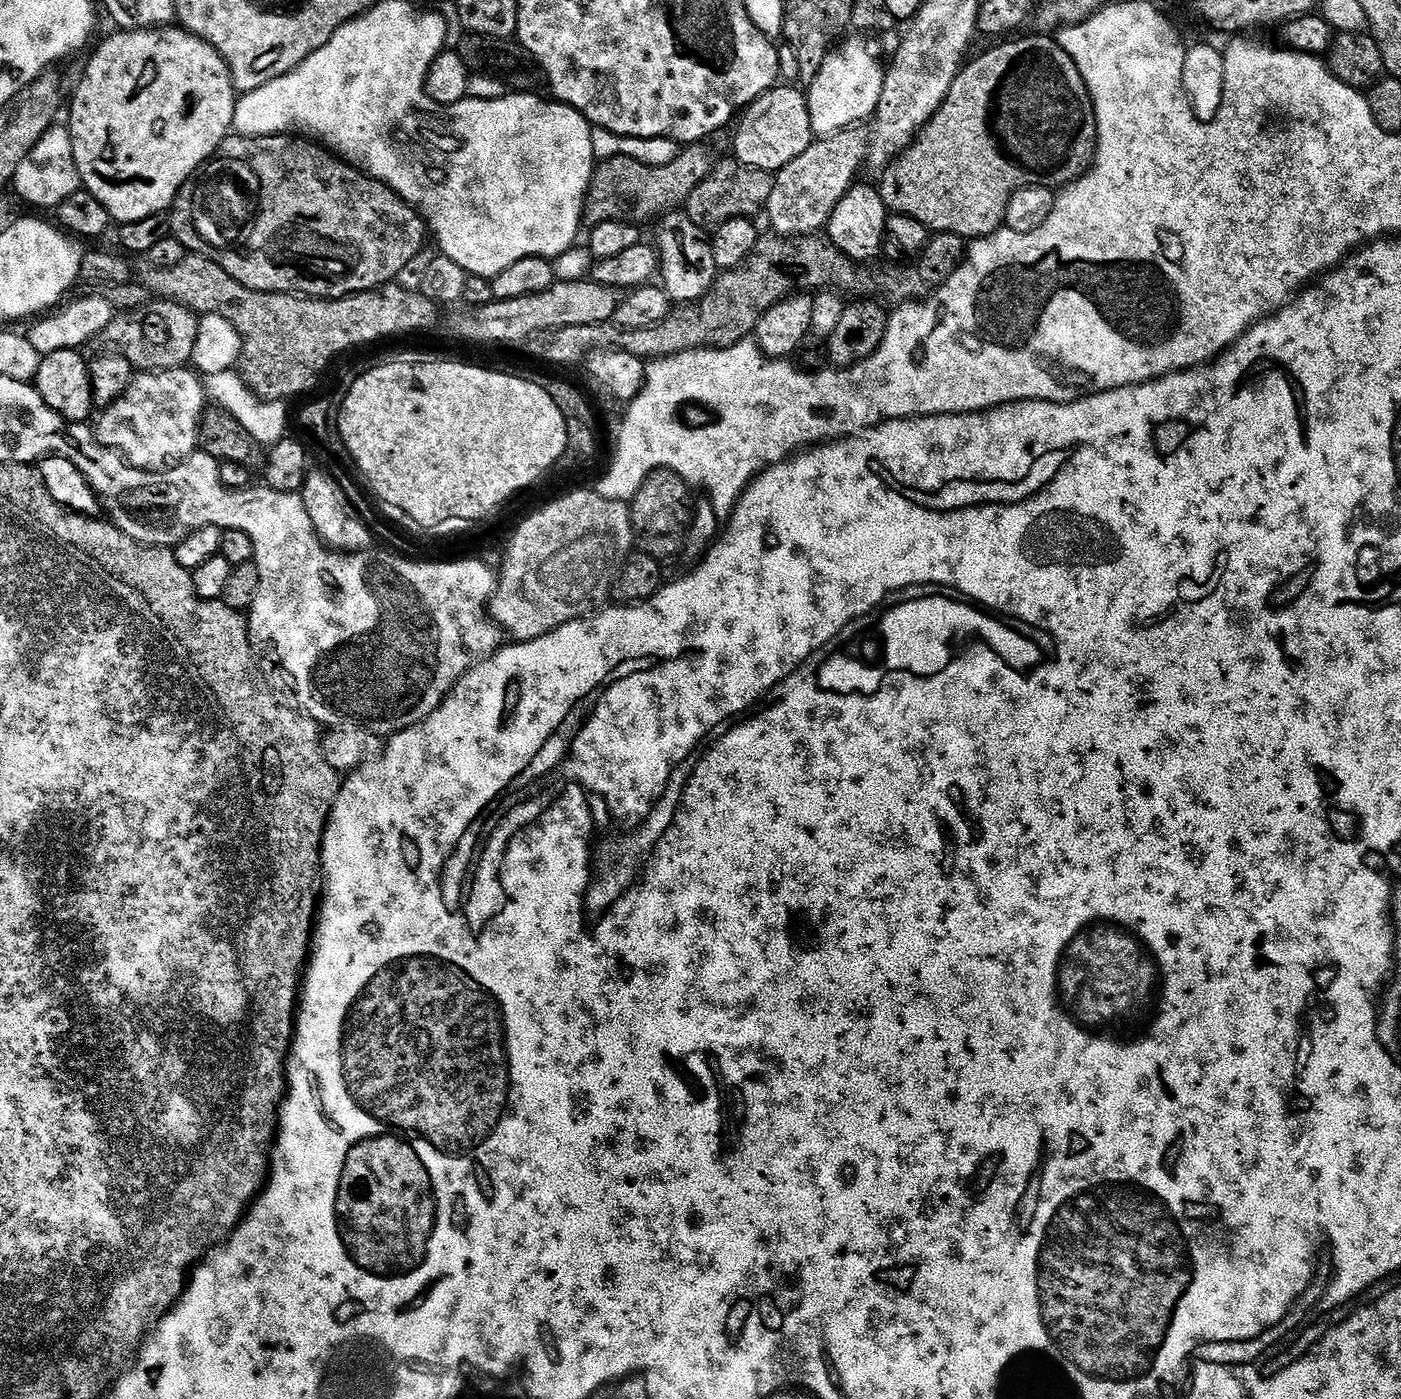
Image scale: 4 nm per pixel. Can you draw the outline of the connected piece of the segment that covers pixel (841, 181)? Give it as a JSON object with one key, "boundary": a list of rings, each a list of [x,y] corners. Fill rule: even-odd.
{"boundary":[[[853,126],[845,128],[842,132],[835,132],[832,136],[813,139],[806,154],[798,154],[794,162],[790,162],[781,172],[775,173],[768,189],[768,202],[766,213],[768,220],[772,223],[771,231],[775,235],[783,236],[811,236],[819,233],[828,223],[831,212],[834,211],[839,200],[848,192],[856,179],[856,171],[863,165],[866,160],[867,148],[870,143],[870,136],[867,131],[863,132],[863,127]]]}

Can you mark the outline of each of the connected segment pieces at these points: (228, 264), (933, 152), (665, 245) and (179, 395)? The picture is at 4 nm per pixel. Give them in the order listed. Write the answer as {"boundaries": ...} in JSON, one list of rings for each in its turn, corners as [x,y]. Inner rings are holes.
{"boundaries":[[[[232,134],[220,146],[240,148],[240,154],[244,148],[250,148],[250,154],[254,154],[256,160],[256,170],[264,182],[266,204],[262,202],[262,220],[246,218],[246,230],[260,244],[262,252],[248,256],[248,260],[238,254],[210,253],[213,262],[222,266],[222,270],[242,286],[255,292],[286,292],[321,300],[340,300],[356,292],[368,292],[393,283],[399,277],[396,275],[423,250],[426,237],[423,216],[394,190],[353,168],[319,143],[314,142],[314,158],[310,158],[306,138],[292,134],[266,136],[266,142],[262,144],[242,142],[242,135]]],[[[984,50],[976,56],[976,61],[965,63],[958,73],[956,81],[949,88],[949,93],[941,103],[941,108],[928,120],[928,123],[920,129],[918,135],[909,143],[908,147],[893,159],[887,168],[883,169],[878,189],[882,202],[885,203],[889,213],[898,216],[909,216],[919,222],[923,228],[927,228],[932,234],[947,234],[949,236],[963,236],[965,238],[979,238],[990,236],[1004,224],[1004,216],[1007,214],[1007,204],[1012,193],[1020,188],[1029,186],[1049,186],[1048,184],[1060,184],[1067,186],[1073,180],[1079,180],[1092,167],[1096,158],[1096,116],[1093,112],[1092,100],[1084,85],[1083,78],[1078,72],[1074,62],[1062,68],[1058,62],[1048,58],[1040,50],[1028,50],[1020,52],[1014,60],[988,60],[988,51]]],[[[680,210],[665,213],[656,226],[654,244],[660,257],[658,276],[663,280],[660,282],[661,287],[673,303],[695,303],[712,289],[720,273],[714,259],[711,235]]],[[[186,366],[148,370],[142,372],[142,375],[140,373],[135,375],[123,395],[99,413],[100,418],[94,424],[97,440],[102,445],[116,447],[119,443],[128,442],[124,438],[130,438],[128,432],[118,432],[118,430],[142,430],[142,432],[136,432],[136,436],[134,436],[134,438],[138,438],[138,434],[142,434],[142,450],[136,463],[139,468],[158,470],[167,464],[185,459],[197,449],[200,421],[208,406],[206,394],[199,380],[202,381],[199,375]]]]}

